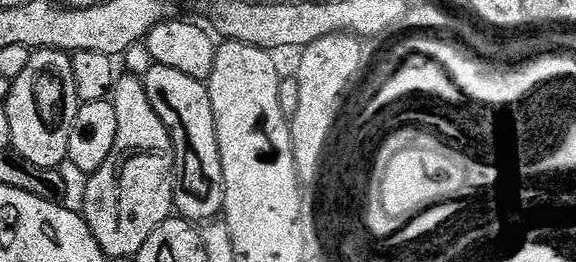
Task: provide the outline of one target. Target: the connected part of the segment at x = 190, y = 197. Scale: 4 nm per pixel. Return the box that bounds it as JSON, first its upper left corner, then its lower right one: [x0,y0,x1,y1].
[142,64,224,222]

